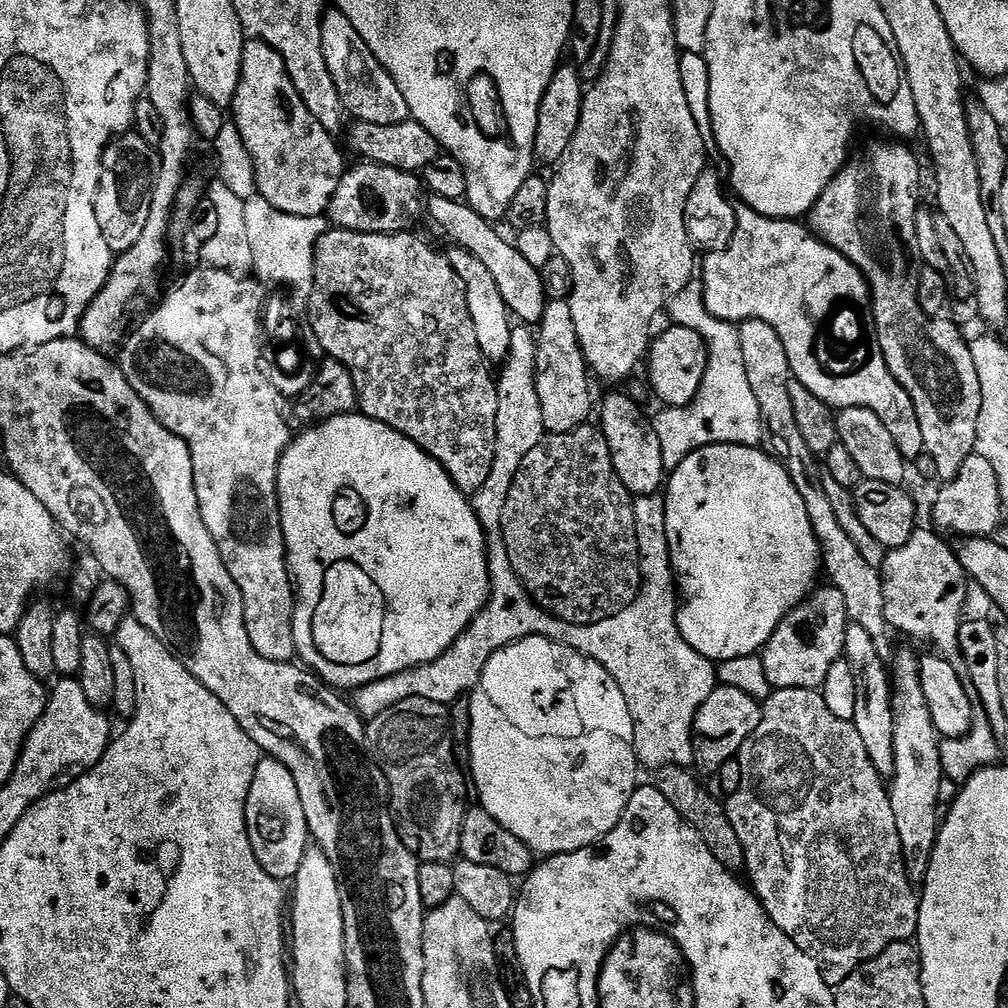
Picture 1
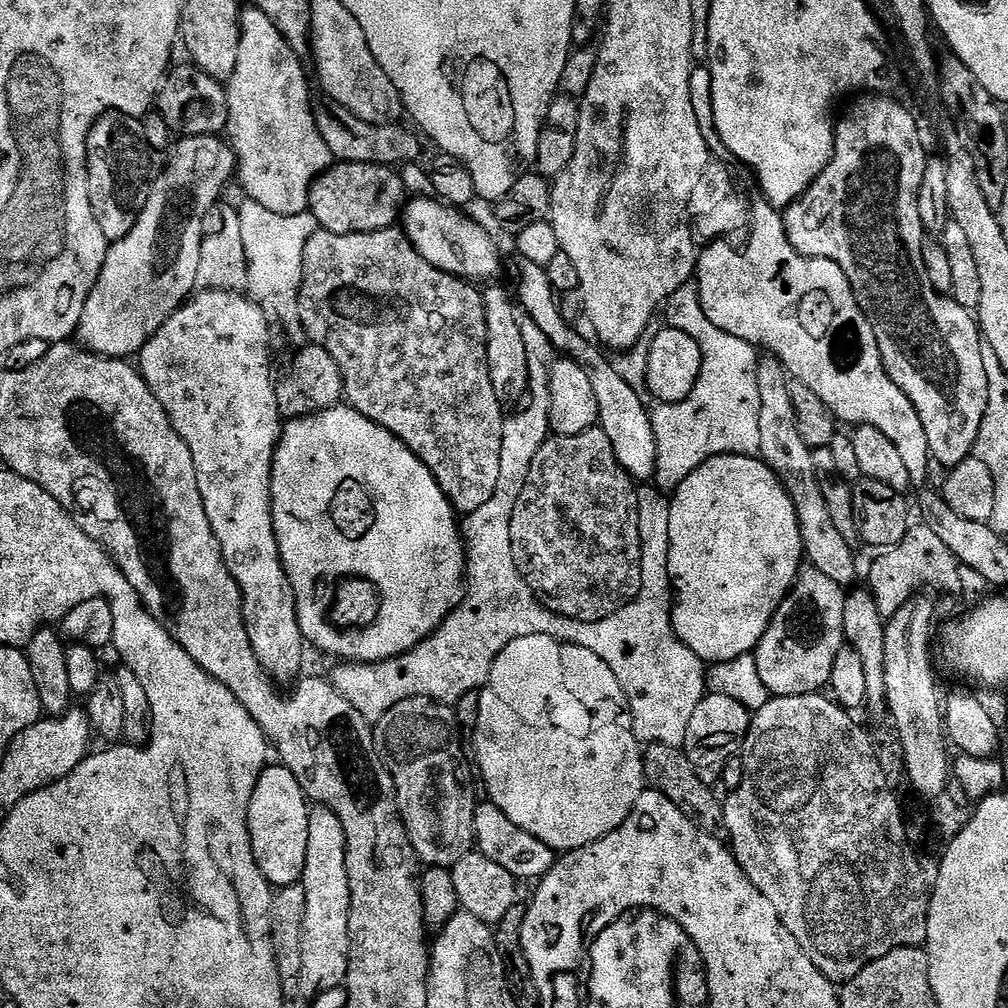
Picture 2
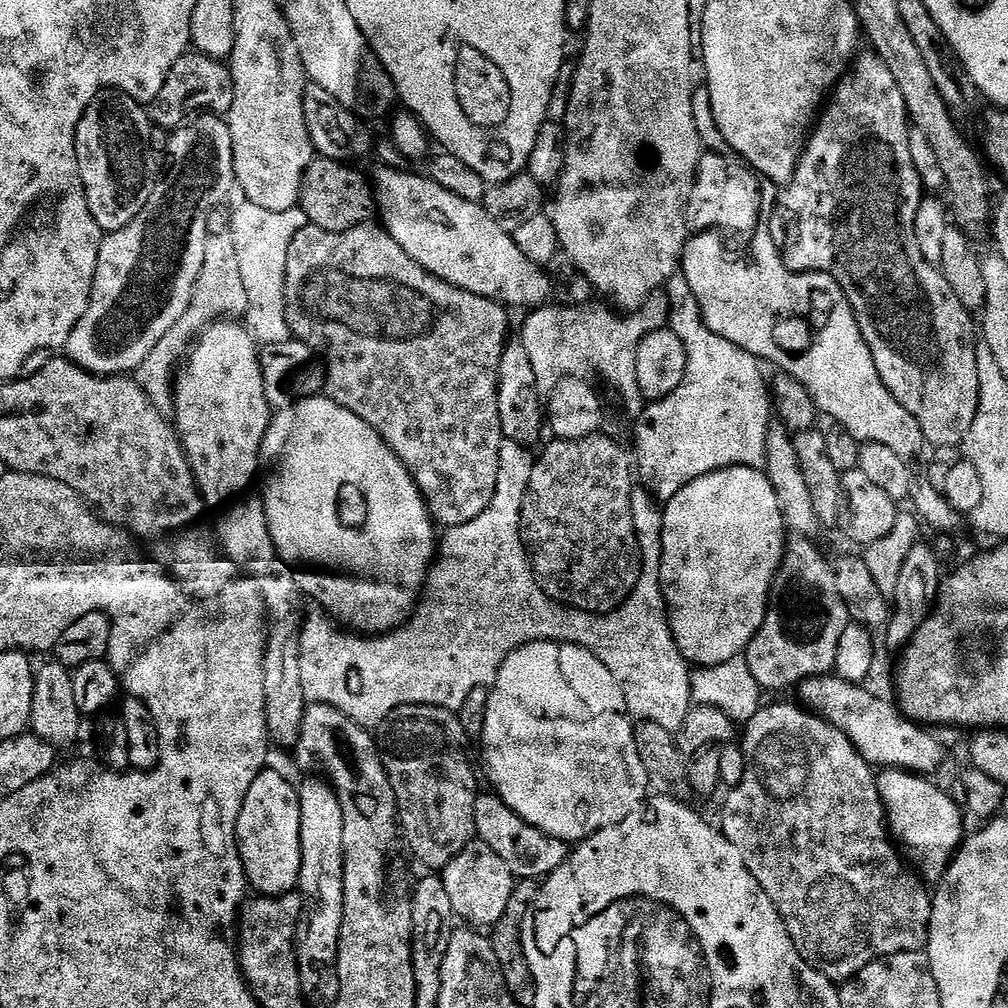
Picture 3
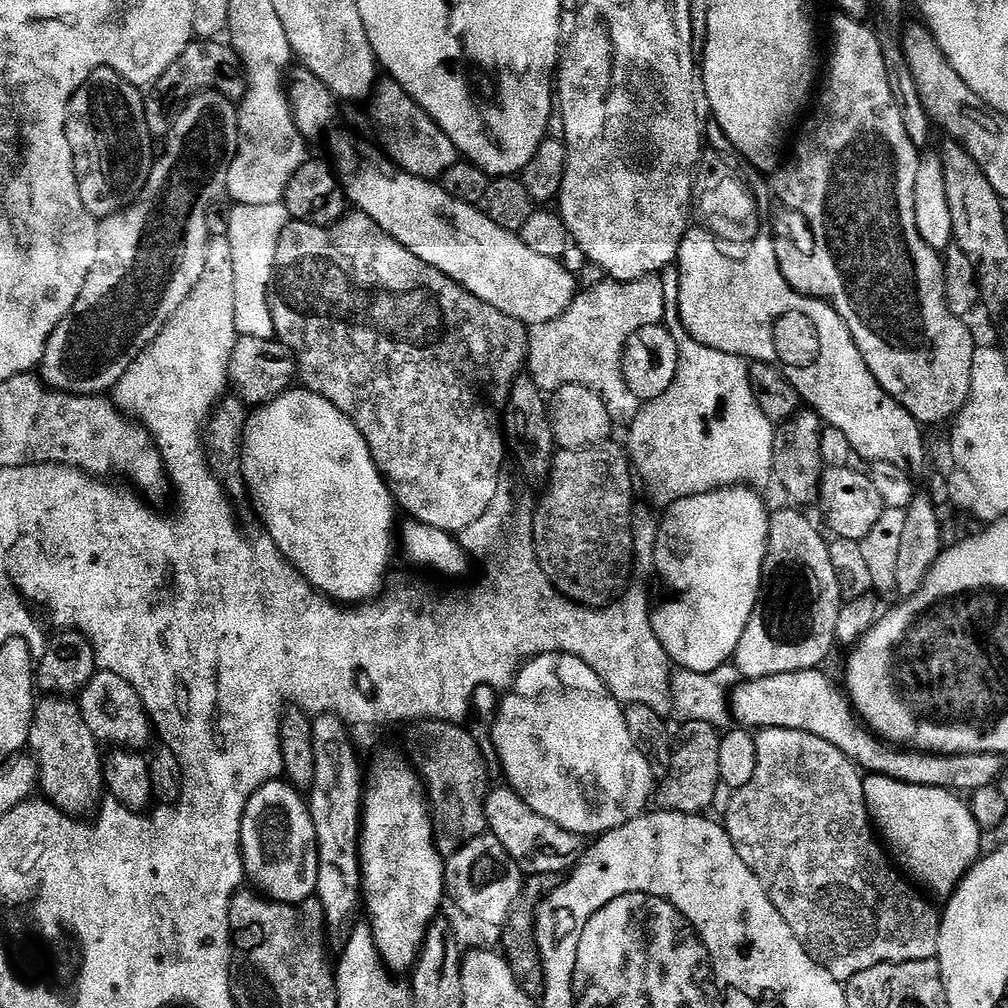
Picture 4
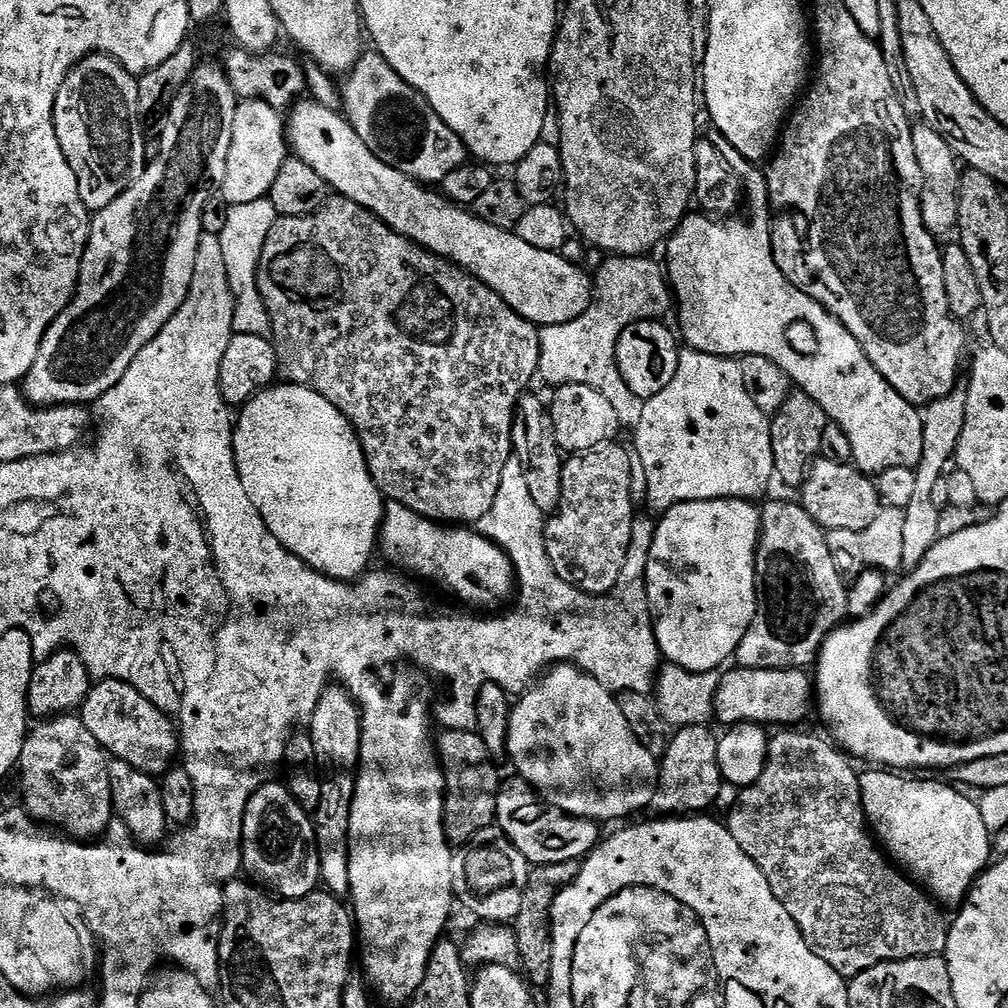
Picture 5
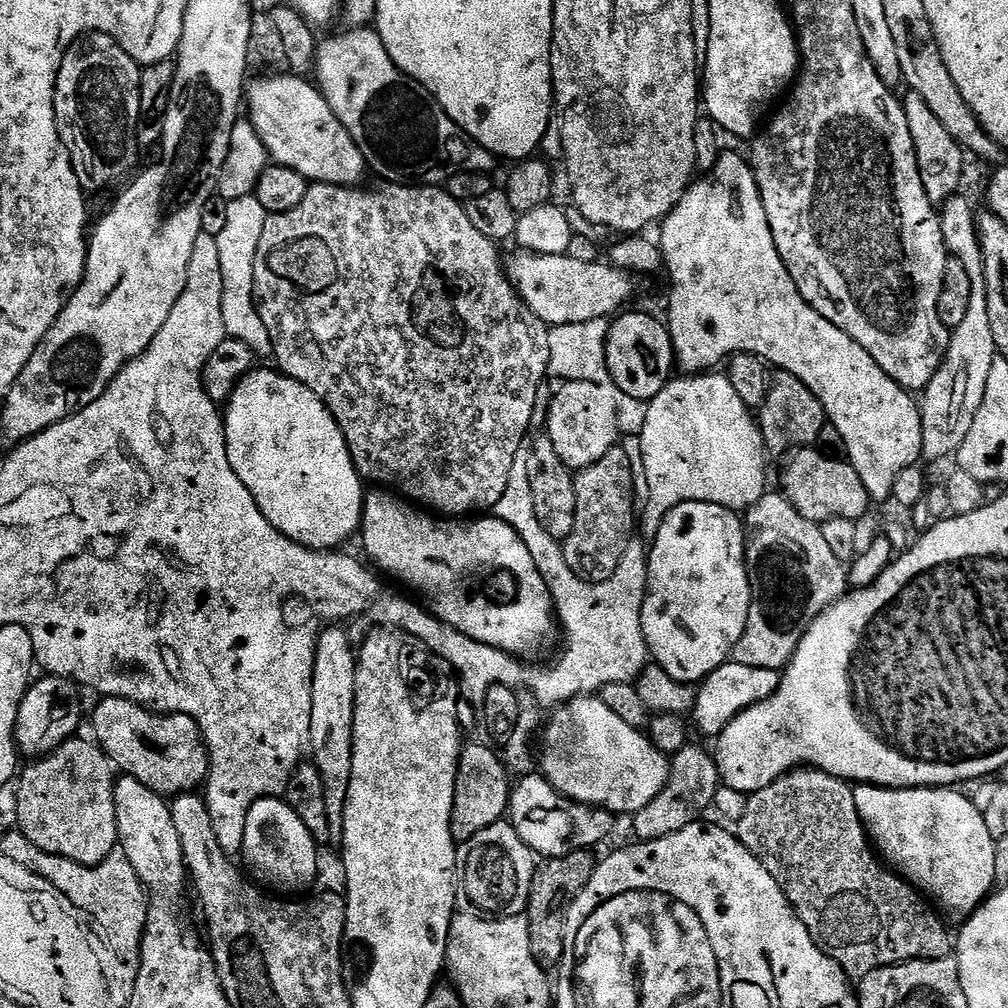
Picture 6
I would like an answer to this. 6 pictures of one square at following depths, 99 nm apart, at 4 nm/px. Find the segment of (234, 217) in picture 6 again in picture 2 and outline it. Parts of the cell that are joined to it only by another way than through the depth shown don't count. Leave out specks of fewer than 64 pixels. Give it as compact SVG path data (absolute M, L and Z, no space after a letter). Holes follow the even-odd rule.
M250 199L239 205L242 228L242 245L245 247L248 263L247 291L267 316L296 343L303 345L306 337L300 321L298 302L300 287L304 281L304 251L306 242L318 230L316 219L309 211L297 216L274 214L274 210L266 210L266 206L258 206L258 202Z

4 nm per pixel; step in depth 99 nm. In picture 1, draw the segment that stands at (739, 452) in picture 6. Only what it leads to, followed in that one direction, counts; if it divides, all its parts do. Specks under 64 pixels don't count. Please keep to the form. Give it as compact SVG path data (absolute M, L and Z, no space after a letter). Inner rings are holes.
M694 278L682 286L682 290L678 290L678 294L674 294L674 298L668 302L666 312L672 315L671 323L675 327L694 330L708 347L708 369L696 397L681 408L661 407L651 421L662 444L662 461L666 468L671 470L678 467L694 450L711 444L757 447L761 443L759 440L765 439L766 429L760 416L758 398L754 398L750 378L746 378L739 327L728 320L714 318L714 314L706 310L704 281L700 278Z

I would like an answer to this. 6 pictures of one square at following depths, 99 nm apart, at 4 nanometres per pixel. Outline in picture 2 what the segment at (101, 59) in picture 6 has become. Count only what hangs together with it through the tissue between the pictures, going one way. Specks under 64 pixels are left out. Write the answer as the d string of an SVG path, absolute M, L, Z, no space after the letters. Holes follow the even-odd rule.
M105 112L96 119L95 126L88 135L88 189L90 190L90 206L94 210L94 218L98 218L98 226L102 226L102 234L110 242L126 238L130 230L138 222L142 210L146 206L146 198L150 198L152 184L158 175L156 160L152 157L152 148L144 137L144 128L139 119L122 112Z

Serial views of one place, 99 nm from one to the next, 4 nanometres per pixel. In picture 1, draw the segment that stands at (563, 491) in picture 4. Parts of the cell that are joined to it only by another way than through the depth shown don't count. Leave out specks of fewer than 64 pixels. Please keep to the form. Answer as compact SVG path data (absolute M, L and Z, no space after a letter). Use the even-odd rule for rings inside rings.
M591 423L583 424L580 428L570 430L566 434L548 434L544 439L538 442L538 446L534 446L534 450L530 450L530 454L526 454L526 458L522 462L522 466L518 470L518 474L514 478L514 486L510 486L510 498L506 498L506 510L502 514L502 534L506 542L506 550L510 554L510 562L514 566L514 570L518 574L518 578L526 586L526 590L531 594L533 600L540 605L544 611L550 613L551 616L558 617L559 620L566 621L567 624L597 624L606 618L614 618L614 614L618 614L622 610L626 610L636 601L636 595L640 593L640 585L642 577L640 574L640 551L638 550L638 534L636 533L636 519L634 518L634 496L628 492L626 486L622 482L622 478L615 472L614 462L611 460L610 446L607 444L607 438L604 437L601 429Z

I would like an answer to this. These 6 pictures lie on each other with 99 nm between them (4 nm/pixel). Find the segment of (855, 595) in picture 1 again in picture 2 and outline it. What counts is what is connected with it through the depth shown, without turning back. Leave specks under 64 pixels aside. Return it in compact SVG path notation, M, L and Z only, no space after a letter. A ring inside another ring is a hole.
M768 354L756 365L758 382L758 435L760 438L759 459L782 482L794 502L798 516L798 526L804 543L804 554L811 567L822 570L826 578L842 586L852 586L856 580L856 556L852 553L853 545L834 526L830 510L826 510L826 498L822 498L820 479L816 476L813 449L802 442L802 434L796 429L794 402L790 402L788 389L789 375L784 365L775 356Z

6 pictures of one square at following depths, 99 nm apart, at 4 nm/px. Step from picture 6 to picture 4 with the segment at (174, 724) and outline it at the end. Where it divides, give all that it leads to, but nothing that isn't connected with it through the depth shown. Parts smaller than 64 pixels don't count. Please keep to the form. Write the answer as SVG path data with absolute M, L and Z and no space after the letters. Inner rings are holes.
M97 670L90 678L88 685L80 689L78 703L86 726L90 726L97 741L105 745L108 743L112 744L108 746L123 746L129 750L140 750L143 749L143 744L154 736L154 729L144 710L142 698L136 693L134 686L118 678L118 674Z

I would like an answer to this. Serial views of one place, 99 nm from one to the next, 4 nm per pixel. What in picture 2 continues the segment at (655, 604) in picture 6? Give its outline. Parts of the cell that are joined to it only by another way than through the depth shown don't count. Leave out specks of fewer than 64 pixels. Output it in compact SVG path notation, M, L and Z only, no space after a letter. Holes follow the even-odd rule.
M715 456L706 462L702 462L702 466L698 466L698 470L694 470L694 474L690 474L690 478L686 478L686 482L682 482L674 489L671 501L668 573L672 579L674 593L672 625L676 631L676 637L687 648L694 650L694 654L698 654L700 660L707 662L709 665L718 662L730 662L739 656L755 653L756 647L760 645L762 634L766 634L772 616L783 600L788 597L788 593L791 592L792 585L796 582L796 576L800 573L806 560L802 534L798 526L798 516L794 510L794 502L790 498L790 494L784 489L778 477L764 465L763 460L754 456Z

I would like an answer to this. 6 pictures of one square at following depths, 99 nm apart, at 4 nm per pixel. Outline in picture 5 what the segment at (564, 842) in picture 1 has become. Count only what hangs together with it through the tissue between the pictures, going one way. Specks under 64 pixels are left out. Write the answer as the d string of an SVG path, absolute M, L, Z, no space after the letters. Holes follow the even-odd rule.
M558 664L543 673L533 683L527 692L523 693L513 703L512 713L510 714L510 730L508 731L508 750L507 759L512 759L512 764L517 768L519 779L522 779L535 788L541 797L553 808L562 810L568 816L581 816L587 820L597 822L605 822L604 820L620 820L623 816L632 816L635 812L640 812L645 807L651 805L652 793L656 787L658 779L658 760L652 753L646 750L646 746L642 746L642 742L638 742L638 738L631 732L631 728L626 718L623 717L622 710L619 709L619 702L613 693L608 691L606 686L602 686L602 682L594 679L589 672L583 672L581 668L575 664Z

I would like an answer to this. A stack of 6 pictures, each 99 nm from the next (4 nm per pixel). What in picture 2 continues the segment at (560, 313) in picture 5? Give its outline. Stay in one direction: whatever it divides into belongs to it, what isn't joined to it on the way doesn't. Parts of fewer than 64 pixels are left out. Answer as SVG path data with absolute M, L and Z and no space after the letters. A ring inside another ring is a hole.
M412 198L402 209L402 231L418 254L422 254L430 266L469 282L492 282L500 272L500 252L484 226L436 198Z

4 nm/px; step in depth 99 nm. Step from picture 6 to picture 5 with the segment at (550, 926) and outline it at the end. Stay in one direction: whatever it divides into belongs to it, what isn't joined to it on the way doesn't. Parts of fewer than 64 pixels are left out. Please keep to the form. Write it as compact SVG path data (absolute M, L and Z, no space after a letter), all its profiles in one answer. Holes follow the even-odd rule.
M581 861L554 862L536 866L529 871L528 885L522 898L522 910L518 910L514 921L518 964L533 989L547 989L552 965L552 937L550 935L550 913L556 896L568 884L572 884L580 873Z

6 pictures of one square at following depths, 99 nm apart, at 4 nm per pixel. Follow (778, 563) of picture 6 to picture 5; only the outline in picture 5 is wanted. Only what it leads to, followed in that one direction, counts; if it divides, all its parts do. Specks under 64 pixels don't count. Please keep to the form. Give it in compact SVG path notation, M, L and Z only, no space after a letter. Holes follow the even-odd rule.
M771 500L760 514L756 613L734 660L741 668L807 669L817 663L824 639L845 623L849 585L830 558L825 529L810 518L803 503Z

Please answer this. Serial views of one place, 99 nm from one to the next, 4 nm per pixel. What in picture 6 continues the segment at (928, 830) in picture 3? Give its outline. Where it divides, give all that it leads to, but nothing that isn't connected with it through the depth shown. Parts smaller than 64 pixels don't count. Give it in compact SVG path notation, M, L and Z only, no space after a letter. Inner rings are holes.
M856 784L853 787L854 802L858 806L860 820L864 823L864 831L867 832L869 841L874 845L875 851L882 857L883 863L887 867L895 870L903 876L913 888L919 890L929 901L935 902L945 913L952 916L967 918L992 895L994 885L997 883L995 874L995 852L997 841L990 836L986 828L983 811L976 809L967 795L963 796L963 791L947 788L877 788L875 784Z

